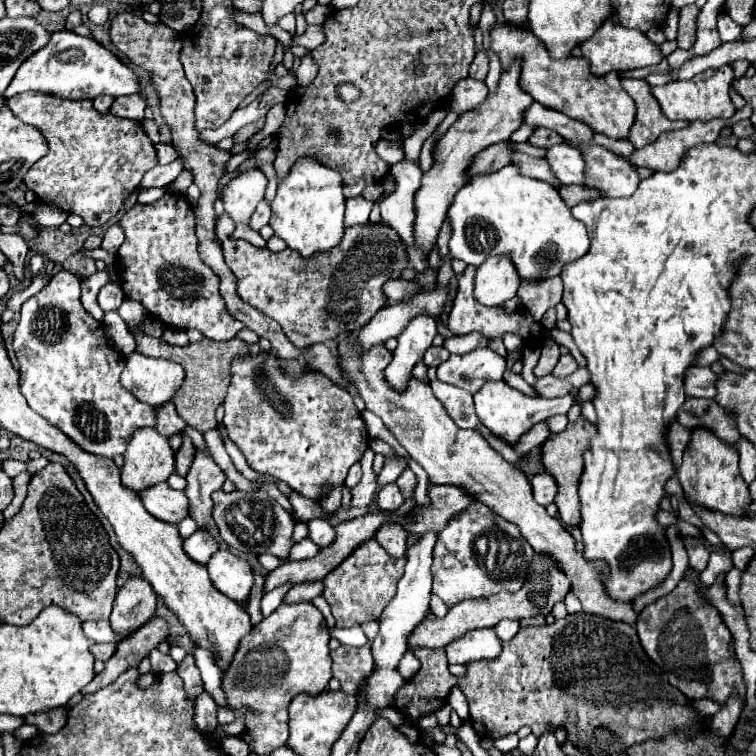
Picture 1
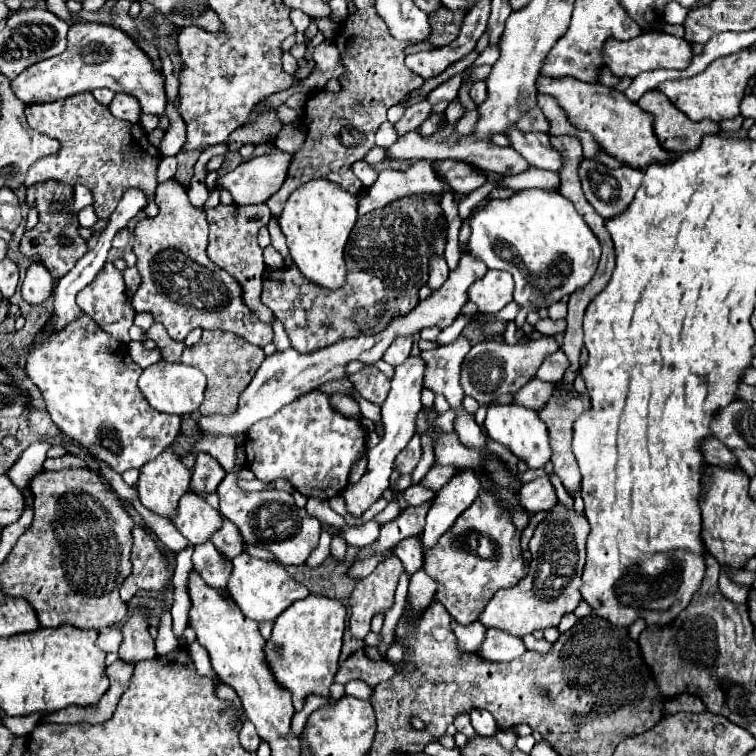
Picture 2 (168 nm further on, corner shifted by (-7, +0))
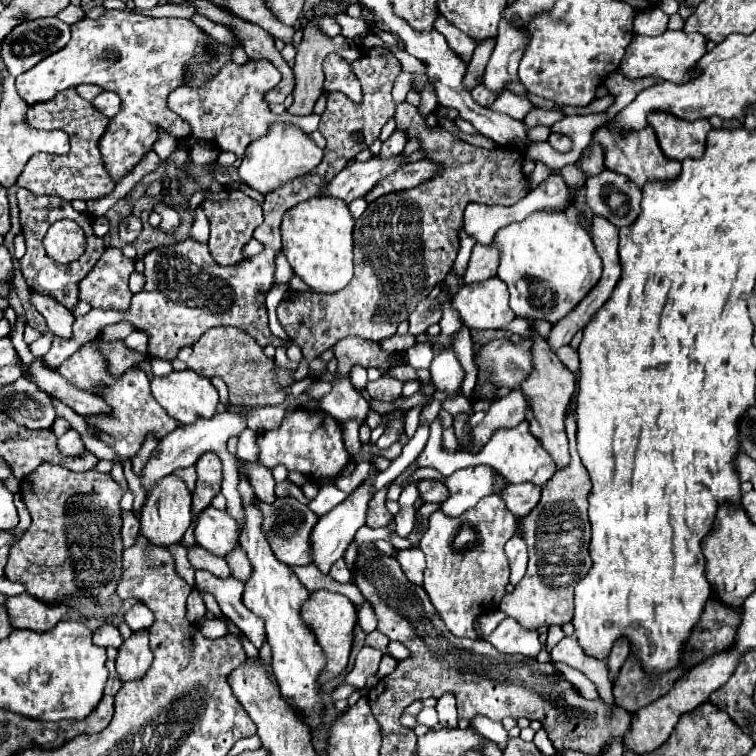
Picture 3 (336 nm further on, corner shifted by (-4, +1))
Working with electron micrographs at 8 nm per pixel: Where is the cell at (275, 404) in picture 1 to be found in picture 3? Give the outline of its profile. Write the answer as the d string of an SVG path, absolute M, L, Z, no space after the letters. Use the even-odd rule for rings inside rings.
M297 409L291 417L287 417L279 429L265 431L259 437L261 447L261 459L265 467L273 469L275 465L285 465L289 471L299 471L311 479L331 479L341 473L341 469L351 461L343 437L341 437L341 425L325 415L323 411L303 411Z

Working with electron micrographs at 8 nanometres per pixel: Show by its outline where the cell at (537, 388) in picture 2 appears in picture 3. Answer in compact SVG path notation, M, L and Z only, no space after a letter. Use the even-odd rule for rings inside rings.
M513 389L507 397L497 399L485 413L485 419L471 431L475 445L483 447L489 441L491 433L495 433L495 429L511 429L519 425L519 421L525 419L525 409L527 401L519 389Z

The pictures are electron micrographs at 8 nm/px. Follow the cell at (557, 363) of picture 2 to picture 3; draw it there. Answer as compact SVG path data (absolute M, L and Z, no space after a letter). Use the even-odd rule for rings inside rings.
M563 345L559 351L557 351L559 359L567 365L567 369L571 369L573 373L579 369L579 359L577 359L577 351L571 347L571 345Z

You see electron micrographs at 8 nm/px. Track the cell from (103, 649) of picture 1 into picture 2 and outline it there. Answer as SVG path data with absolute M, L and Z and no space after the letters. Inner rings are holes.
M102 628L102 630L98 630L100 632L100 636L98 636L98 640L96 640L96 646L100 648L100 650L104 650L104 652L118 652L118 648L120 648L120 642L122 642L122 634L120 634L120 630L108 630L108 628Z

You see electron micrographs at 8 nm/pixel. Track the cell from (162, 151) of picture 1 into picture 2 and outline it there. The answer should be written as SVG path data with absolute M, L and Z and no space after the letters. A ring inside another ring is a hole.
M166 156L166 158L162 158L162 162L160 162L160 166L158 166L158 182L166 182L168 178L172 178L174 176L174 172L176 172L176 156Z

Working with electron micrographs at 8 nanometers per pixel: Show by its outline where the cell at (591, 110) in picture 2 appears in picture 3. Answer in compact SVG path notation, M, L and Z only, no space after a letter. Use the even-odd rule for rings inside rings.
M601 127L593 133L593 139L605 147L605 167L619 175L627 175L627 179L635 181L641 187L651 181L673 181L681 173L681 163L669 161L663 155L651 127L643 129L641 133L629 133L629 137L615 137L607 127Z

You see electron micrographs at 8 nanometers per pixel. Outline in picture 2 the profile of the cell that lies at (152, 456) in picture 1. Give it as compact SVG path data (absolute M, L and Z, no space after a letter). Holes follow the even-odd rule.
M168 446L158 458L140 468L136 484L140 502L160 516L174 514L180 496L188 490L190 476L192 472L182 464L178 454L174 454L174 448Z

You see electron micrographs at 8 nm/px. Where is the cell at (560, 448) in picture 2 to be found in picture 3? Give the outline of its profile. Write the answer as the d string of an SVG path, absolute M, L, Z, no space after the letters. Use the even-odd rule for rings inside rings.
M527 319L527 323L529 323L529 329L531 329L529 339L531 339L533 371L527 377L527 381L523 381L523 385L521 385L521 391L527 397L525 419L529 423L531 433L541 441L541 445L555 459L559 469L563 469L571 461L571 457L569 457L569 441L567 441L567 433L565 433L565 415L567 415L571 395L575 393L575 375L559 361L557 353L551 351L549 343L533 329L535 319Z

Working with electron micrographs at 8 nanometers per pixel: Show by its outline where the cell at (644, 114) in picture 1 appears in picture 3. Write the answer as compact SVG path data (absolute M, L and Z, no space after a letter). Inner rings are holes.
M651 113L649 125L657 133L659 147L665 153L665 157L675 161L683 161L687 157L703 157L705 139L711 129L707 119L697 119L695 123L691 123L669 113Z

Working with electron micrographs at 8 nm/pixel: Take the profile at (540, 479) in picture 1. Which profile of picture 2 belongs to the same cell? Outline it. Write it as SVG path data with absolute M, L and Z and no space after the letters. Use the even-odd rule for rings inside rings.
M536 478L534 482L522 484L522 488L520 488L520 504L528 512L550 510L556 506L556 502L558 502L556 490L548 478Z

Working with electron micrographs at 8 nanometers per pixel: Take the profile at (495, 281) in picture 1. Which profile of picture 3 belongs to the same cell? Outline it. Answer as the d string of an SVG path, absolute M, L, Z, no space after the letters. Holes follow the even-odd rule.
M499 277L461 285L451 305L455 305L463 325L469 329L501 329L515 319L509 307L507 285Z

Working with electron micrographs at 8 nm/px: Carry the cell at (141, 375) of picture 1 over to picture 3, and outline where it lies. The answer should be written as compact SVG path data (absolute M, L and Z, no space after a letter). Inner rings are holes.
M173 371L167 377L151 379L151 393L155 401L179 423L193 423L199 417L213 417L219 405L219 393L207 377L195 375L193 371Z

